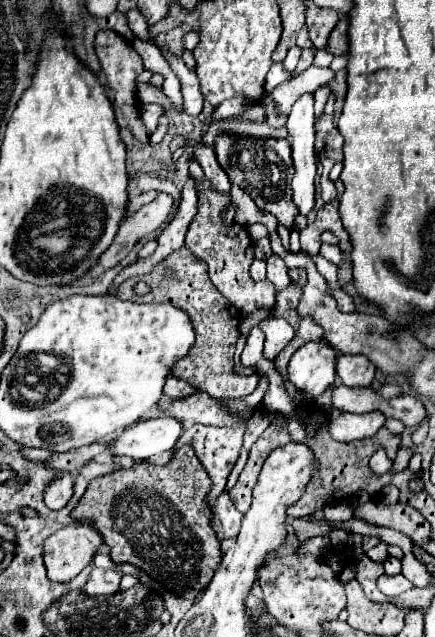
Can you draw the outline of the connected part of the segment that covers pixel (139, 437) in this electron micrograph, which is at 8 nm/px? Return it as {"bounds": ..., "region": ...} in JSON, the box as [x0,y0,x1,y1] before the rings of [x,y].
{"bounds":[109,416,181,460],"region":[[[167,416],[157,420],[139,420],[109,444],[109,452],[131,460],[149,460],[155,454],[173,450],[179,436],[181,422],[177,418]]]}

